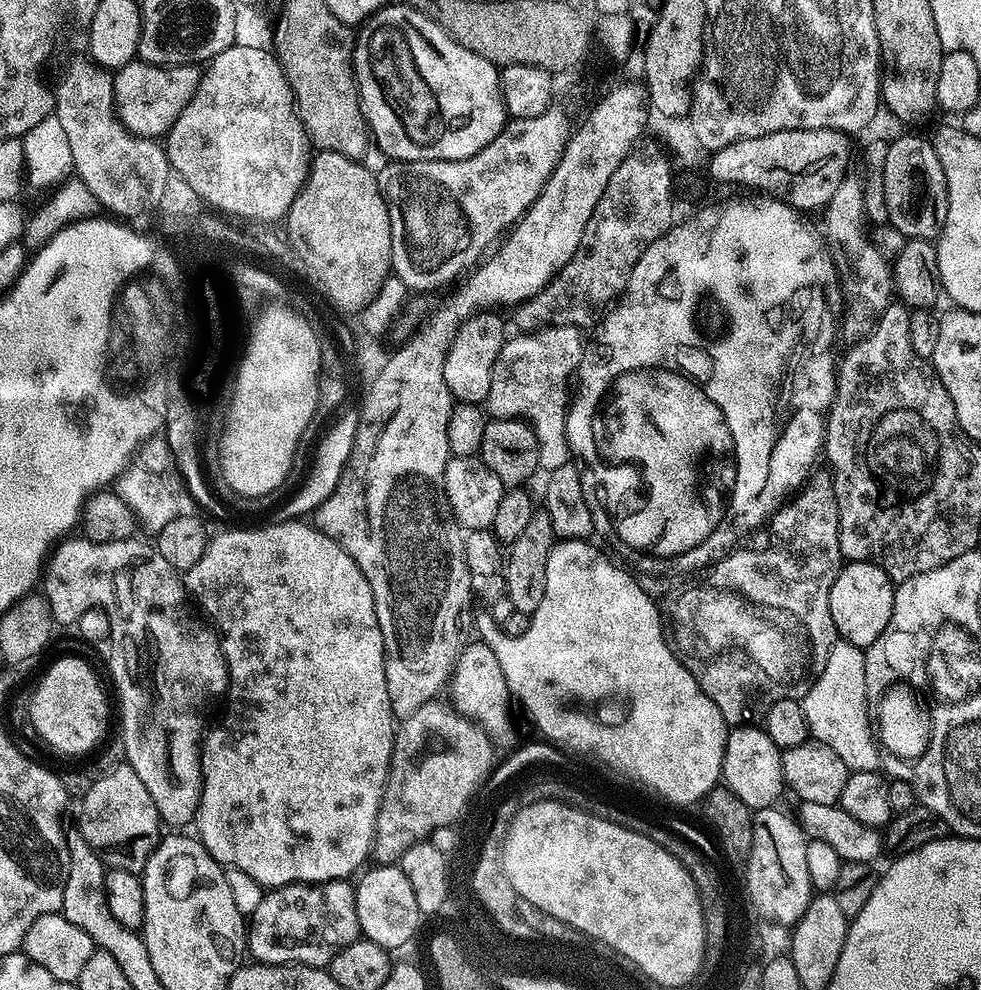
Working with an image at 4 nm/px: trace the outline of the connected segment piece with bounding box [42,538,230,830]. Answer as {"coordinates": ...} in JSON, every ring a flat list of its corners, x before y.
{"coordinates":[[64,538,51,549,46,563,42,569,42,595,49,604,49,610,52,611,52,619,57,625,79,620,86,610,91,608,101,608,101,610,110,618,112,634,110,645,112,644,112,657,108,660,108,668,112,671,112,684,116,687,116,696,120,699,120,728,124,731,124,756,123,759,142,778,142,786,146,786,146,791,150,793,150,798,154,798,154,806,158,810,161,821,168,824,169,829,180,830,183,824,191,825,196,819,196,811,200,808,200,792,204,789,204,765,202,763,202,741,206,736,206,727,204,728,204,707,211,700,216,700,225,695,229,686,228,679,228,660,224,657,224,646,221,637,218,635,215,627,209,626,199,615,188,609,190,605,190,596,186,591,185,581,181,573,162,558,160,551,151,543,142,544,137,538,127,540,115,540,114,542,94,542,87,538,72,540,73,538]]}

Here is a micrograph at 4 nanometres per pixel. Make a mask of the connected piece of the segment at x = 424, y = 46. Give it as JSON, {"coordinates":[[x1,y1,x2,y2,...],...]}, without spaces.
{"coordinates":[[403,2,385,3,383,8,379,8,373,16,368,17,363,24,359,25,358,31,354,36,354,47,352,49,352,69,356,71,356,85,360,91,360,105,362,114,368,123,368,131,371,139,388,155,389,161,394,160,461,160,470,158,478,154,494,138,500,135,506,121,509,119,508,111,504,109,504,99,500,93,500,73,497,65,486,62,486,58,478,58,474,50,466,50,442,26,438,26,426,14,422,14,418,9,411,8]]}

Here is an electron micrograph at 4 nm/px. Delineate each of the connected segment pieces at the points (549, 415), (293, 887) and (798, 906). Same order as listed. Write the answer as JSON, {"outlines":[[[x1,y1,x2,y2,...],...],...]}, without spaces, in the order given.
{"outlines":[[[557,324,539,329,538,334,516,334,516,337,505,339,502,350,498,354,498,358,494,362,491,376,489,378,489,388,486,401,486,412,493,420,524,420,534,430,534,434,540,443,540,468,545,473,552,472,569,463,570,453,568,450,568,443,566,442,566,414,568,413,568,401,570,399,570,381,576,375,576,368,580,365,580,360,584,357,584,349,586,347,586,340,583,336,581,329,570,326,569,324]],[[327,880,325,884,287,884,284,888,274,888,263,893,264,897,261,898,260,901,256,904,256,909,253,910,252,916,250,912,250,919,246,924,246,948,247,951,252,951,251,959,253,961,262,963,262,964,305,964,306,966,310,966,311,968,324,968,325,966,331,965,332,960,335,956,338,955,339,952,346,946,350,946,354,941,361,939,362,933,360,931,360,923,358,922,358,910,356,909,356,890,355,887,348,880]],[[779,807,759,809,753,815,753,842,746,861,748,869,742,872,743,887,748,894,748,900,768,920,776,924,795,925,807,909,814,897,814,889,810,882,810,874,806,870,806,846,809,839,800,829,799,823,791,815,779,812]]]}

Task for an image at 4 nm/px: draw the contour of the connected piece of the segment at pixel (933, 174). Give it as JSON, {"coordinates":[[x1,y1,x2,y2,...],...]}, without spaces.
{"coordinates":[[900,136,889,143,884,167,887,223,908,240,935,241,946,222,948,187,942,162,931,139,920,136]]}

